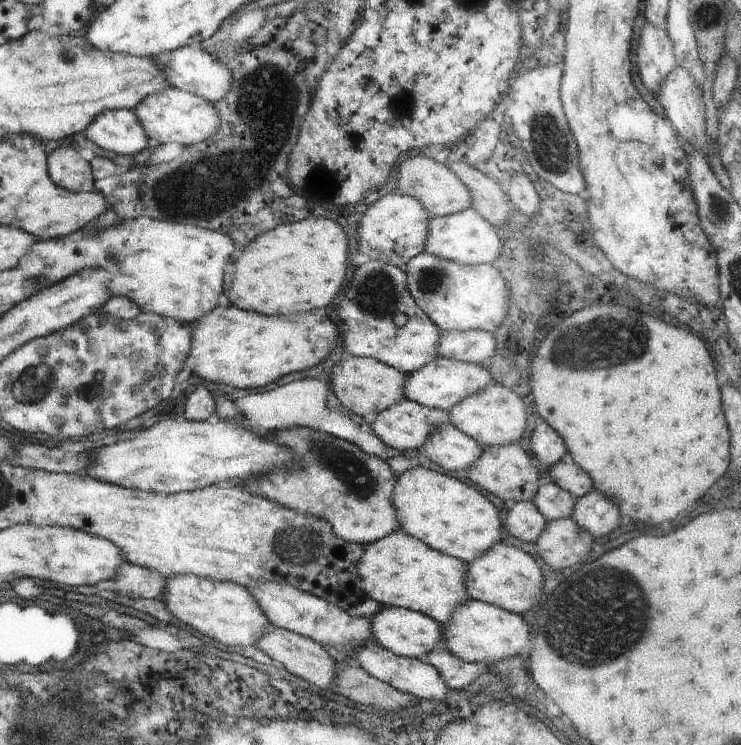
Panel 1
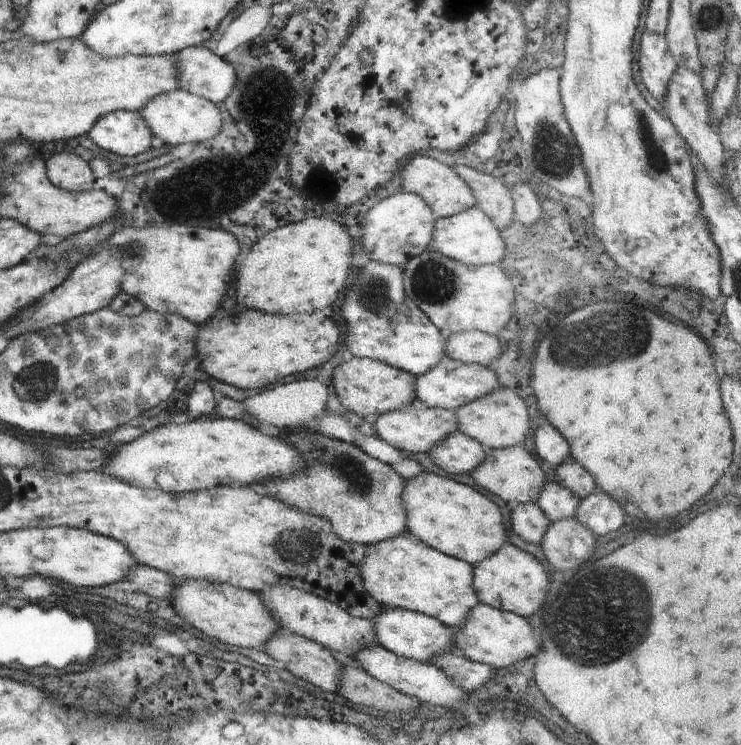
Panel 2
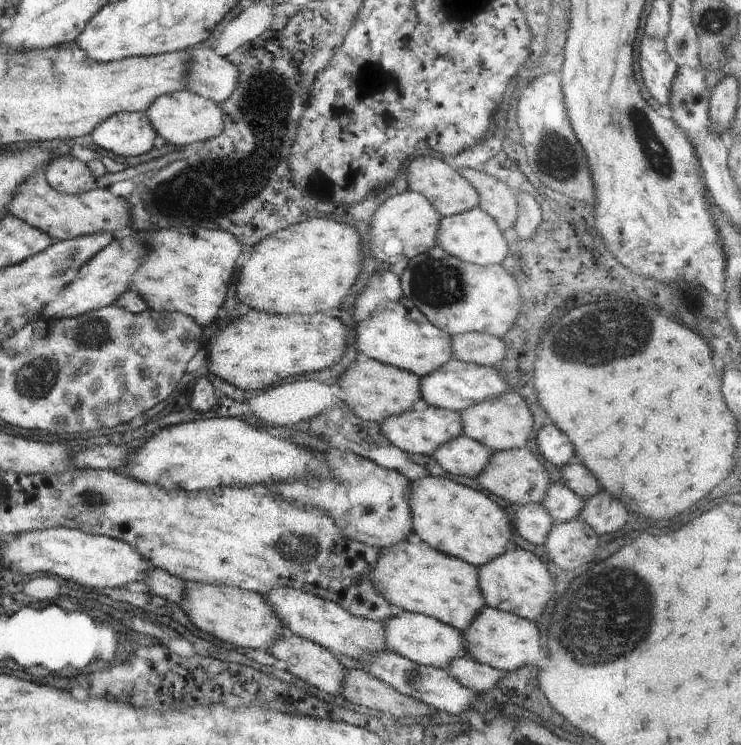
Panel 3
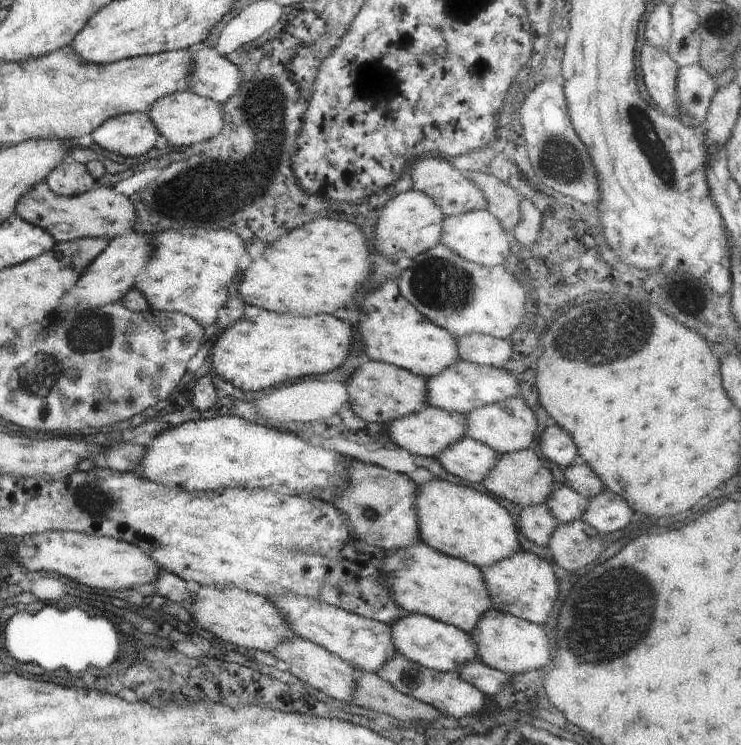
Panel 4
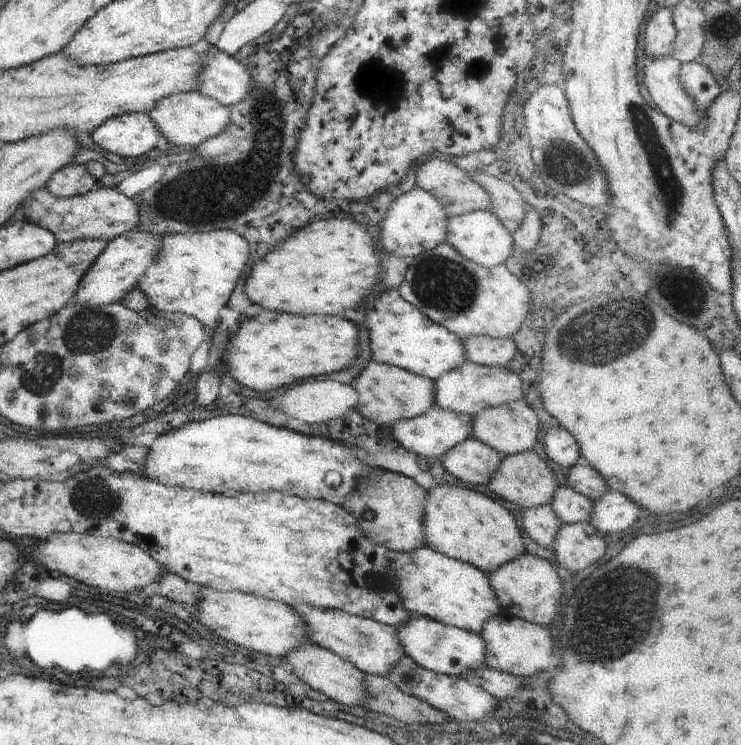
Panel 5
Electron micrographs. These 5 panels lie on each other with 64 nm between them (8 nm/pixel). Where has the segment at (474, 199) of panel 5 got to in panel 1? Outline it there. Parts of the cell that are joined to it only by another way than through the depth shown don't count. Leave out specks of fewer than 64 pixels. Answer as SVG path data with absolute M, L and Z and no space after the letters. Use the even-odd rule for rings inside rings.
M426 156L408 158L400 164L399 172L395 174L395 177L396 191L402 195L417 198L431 217L445 217L471 208L472 197L466 186L462 184L461 180L458 180L458 177L446 165L436 162L434 159L426 158Z

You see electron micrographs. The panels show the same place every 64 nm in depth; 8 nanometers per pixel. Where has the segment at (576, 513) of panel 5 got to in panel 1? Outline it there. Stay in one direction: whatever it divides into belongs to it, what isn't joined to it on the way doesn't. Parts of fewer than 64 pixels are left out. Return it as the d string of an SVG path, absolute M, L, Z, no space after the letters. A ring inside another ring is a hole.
M549 479L542 481L531 498L540 514L548 521L570 519L577 501L568 491L562 490Z

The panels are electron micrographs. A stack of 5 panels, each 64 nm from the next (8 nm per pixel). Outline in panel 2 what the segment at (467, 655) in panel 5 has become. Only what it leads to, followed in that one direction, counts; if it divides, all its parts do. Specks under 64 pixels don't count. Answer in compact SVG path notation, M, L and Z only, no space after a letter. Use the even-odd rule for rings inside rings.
M388 609L373 619L378 644L399 657L414 659L423 663L432 663L433 658L453 648L453 632L451 627L444 626L427 614L408 609Z

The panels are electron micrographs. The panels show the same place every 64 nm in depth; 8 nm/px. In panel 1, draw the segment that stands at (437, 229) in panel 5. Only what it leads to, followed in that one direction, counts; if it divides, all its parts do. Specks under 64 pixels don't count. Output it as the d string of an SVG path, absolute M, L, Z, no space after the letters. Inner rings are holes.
M397 191L388 193L371 204L360 218L358 246L360 254L368 256L370 261L396 265L405 271L407 262L425 250L431 216L417 198Z

